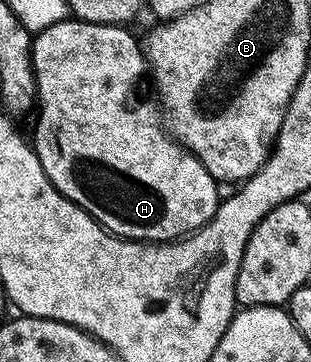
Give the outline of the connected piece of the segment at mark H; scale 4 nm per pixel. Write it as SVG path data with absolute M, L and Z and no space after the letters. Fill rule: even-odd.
M67 18L60 22L56 22L55 25L50 25L46 29L37 33L33 37L32 47L34 50L34 71L38 77L38 99L36 101L36 117L38 116L38 129L35 130L34 136L32 135L32 147L34 152L40 158L40 166L44 166L44 174L48 174L48 178L52 182L52 186L56 186L56 190L61 196L66 196L73 204L80 206L92 219L96 221L100 227L106 229L107 232L112 233L114 236L120 236L123 240L141 240L143 242L169 242L172 240L179 239L184 236L190 235L190 233L195 232L200 226L204 226L212 218L212 214L216 212L220 203L220 195L218 196L218 188L220 188L219 181L212 178L212 174L208 174L208 170L204 170L204 166L200 162L200 158L196 158L192 153L187 150L167 129L164 127L162 129L162 124L160 121L154 117L154 112L146 104L141 104L138 101L138 75L143 71L147 71L148 65L146 62L146 53L144 51L143 45L140 43L136 37L130 33L131 29L129 27L123 26L121 24L97 24L96 22L84 22L83 20L77 18Z

